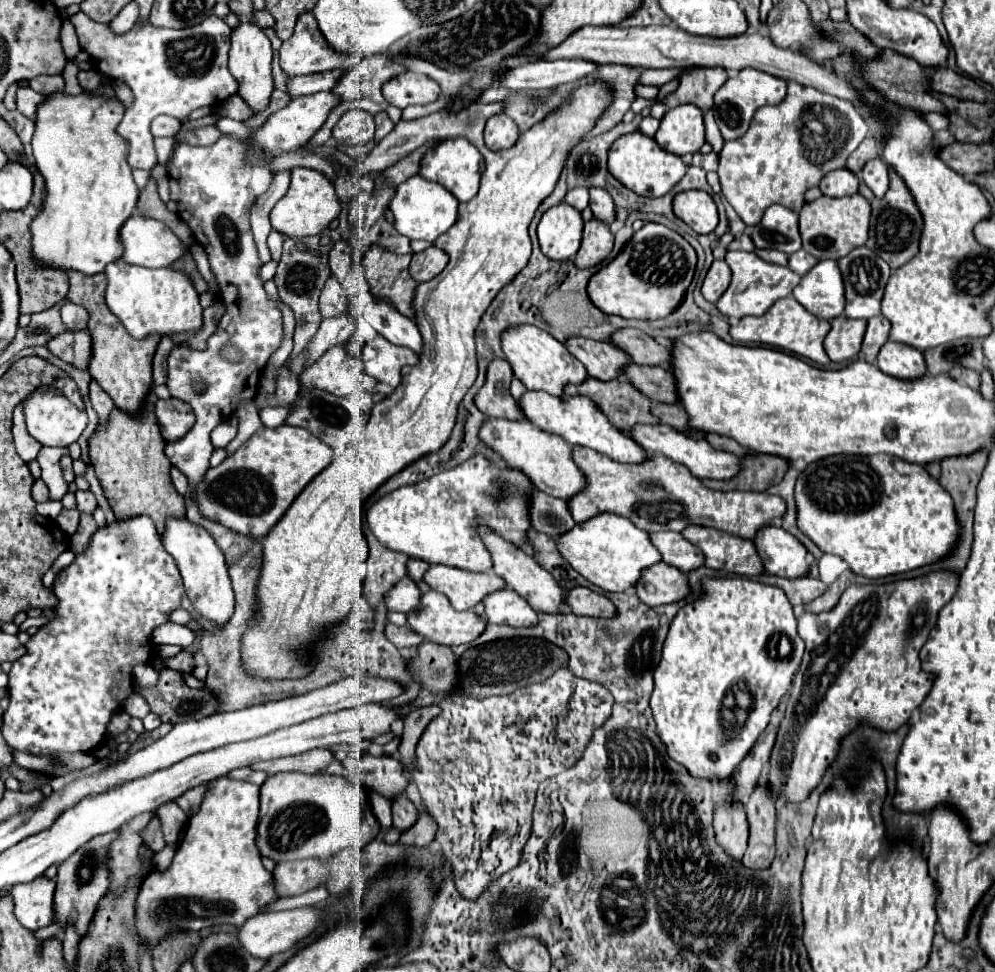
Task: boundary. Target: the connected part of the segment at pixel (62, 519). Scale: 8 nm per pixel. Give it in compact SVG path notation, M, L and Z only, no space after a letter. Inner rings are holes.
M63 510L57 518L57 524L61 526L61 530L65 530L69 536L73 536L79 526L79 512L77 510Z

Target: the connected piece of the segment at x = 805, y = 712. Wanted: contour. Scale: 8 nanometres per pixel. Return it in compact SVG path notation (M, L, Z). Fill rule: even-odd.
M933 572L915 580L899 580L889 584L849 586L831 612L809 614L799 618L799 636L807 644L807 654L793 680L787 698L785 716L777 730L777 740L771 752L771 770L767 788L783 796L785 802L803 802L815 790L825 770L837 760L843 736L857 726L873 726L883 732L893 732L909 722L915 708L921 706L931 690L931 678L921 670L919 650L929 638L937 622L939 610L953 598L959 576L951 572Z

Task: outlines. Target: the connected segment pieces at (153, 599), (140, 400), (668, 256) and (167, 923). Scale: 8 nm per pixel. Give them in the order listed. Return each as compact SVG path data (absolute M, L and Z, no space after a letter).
M137 516L131 518L127 522L115 522L113 526L107 526L105 530L97 530L89 550L85 554L79 554L75 558L75 562L65 568L63 572L59 572L59 576L55 578L53 584L53 592L59 598L59 606L53 610L57 614L55 620L51 620L49 624L41 626L41 630L29 638L27 646L27 654L19 660L13 662L13 668L9 672L9 708L5 710L5 722L3 722L3 736L7 740L7 744L13 750L29 750L37 756L41 754L53 754L53 752L93 752L103 740L105 740L105 732L107 732L107 724L111 720L111 716L115 712L121 710L123 702L129 698L129 694L133 692L133 684L131 684L131 668L139 662L147 662L153 656L153 644L151 644L151 634L157 626L167 622L167 612L179 608L181 598L185 594L183 582L181 582L181 574L177 570L175 560L171 558L171 554L167 554L167 550L161 544L161 538L153 526L153 520L149 516Z
M71 270L67 272L67 276L69 276L67 300L87 308L89 312L87 330L91 332L91 338L93 338L93 358L89 364L91 378L113 398L119 410L131 416L139 416L149 390L153 388L151 362L161 338L151 336L145 340L135 340L127 334L127 330L123 330L119 318L115 318L115 314L111 314L111 310L107 310L107 304L105 304L105 282L107 282L105 274L85 276L81 272Z
M645 224L625 244L621 254L603 266L589 282L587 292L593 304L605 314L623 318L657 320L665 318L683 302L683 296L693 280L697 254L693 246L663 224Z
M227 776L211 780L201 808L189 818L183 842L167 872L153 870L141 884L137 900L139 934L151 946L175 930L195 930L229 924L243 926L261 908L281 896L275 890L273 874L261 864L255 846L259 820L259 786L231 780Z

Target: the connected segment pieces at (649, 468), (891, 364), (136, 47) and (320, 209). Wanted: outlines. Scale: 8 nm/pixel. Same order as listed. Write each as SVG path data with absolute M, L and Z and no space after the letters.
M575 446L573 458L587 476L587 488L567 502L577 524L587 522L587 518L593 518L595 514L613 512L629 518L635 526L647 532L683 532L687 526L707 526L753 540L763 526L781 520L787 510L781 496L767 492L709 490L683 464L675 464L661 454L653 454L643 464L621 464L595 450Z
M885 342L879 356L877 356L877 366L895 378L919 378L923 376L925 370L925 360L923 354L907 344L899 342Z
M77 12L69 20L75 26L81 50L95 60L95 68L113 80L125 82L133 92L133 104L125 106L123 120L117 126L117 134L129 144L127 162L131 168L151 170L157 164L153 134L149 130L153 118L167 114L181 120L197 108L217 106L237 94L239 84L227 68L231 28L215 14L193 28L169 30L145 24L123 36L113 34L107 24L95 24L83 12Z
M295 168L291 170L291 186L287 194L273 206L271 210L271 228L289 238L307 238L321 234L333 218L341 212L341 204L337 200L333 184L315 170Z

